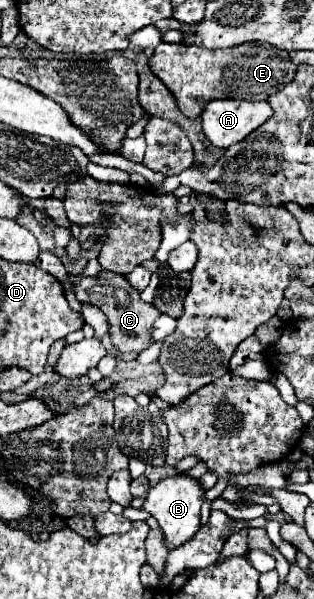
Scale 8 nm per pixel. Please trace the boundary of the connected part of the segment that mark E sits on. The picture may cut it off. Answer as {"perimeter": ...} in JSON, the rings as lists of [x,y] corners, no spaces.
{"perimeter":[[[161,43],[155,53],[149,59],[149,69],[153,71],[155,77],[161,79],[161,83],[173,93],[177,107],[185,117],[199,117],[205,105],[213,99],[219,97],[237,97],[237,99],[253,99],[253,101],[263,101],[269,95],[277,93],[281,87],[291,83],[295,79],[297,67],[291,63],[289,53],[273,47],[265,47],[261,43],[243,43],[231,49],[205,49],[205,47],[185,47],[181,43]]]}

